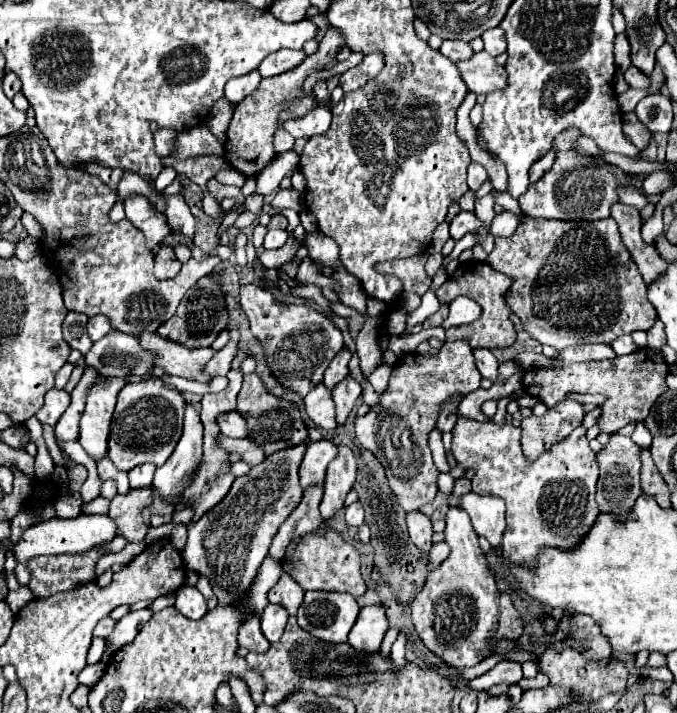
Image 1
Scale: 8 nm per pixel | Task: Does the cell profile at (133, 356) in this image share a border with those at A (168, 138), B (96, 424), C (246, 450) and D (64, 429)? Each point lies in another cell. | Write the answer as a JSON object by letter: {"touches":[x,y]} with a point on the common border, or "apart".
{"A":"apart","B":{"touches":[118,376]},"C":"apart","D":{"touches":[92,369]}}

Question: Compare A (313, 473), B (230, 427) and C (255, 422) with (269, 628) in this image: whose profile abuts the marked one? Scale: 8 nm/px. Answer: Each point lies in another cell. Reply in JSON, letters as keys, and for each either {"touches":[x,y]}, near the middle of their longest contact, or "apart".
{"A":"apart","B":"apart","C":"apart"}

